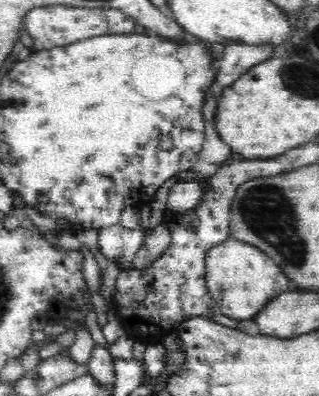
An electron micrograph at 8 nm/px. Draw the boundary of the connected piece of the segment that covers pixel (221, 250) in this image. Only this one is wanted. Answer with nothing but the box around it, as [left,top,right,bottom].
[204,237,290,321]

